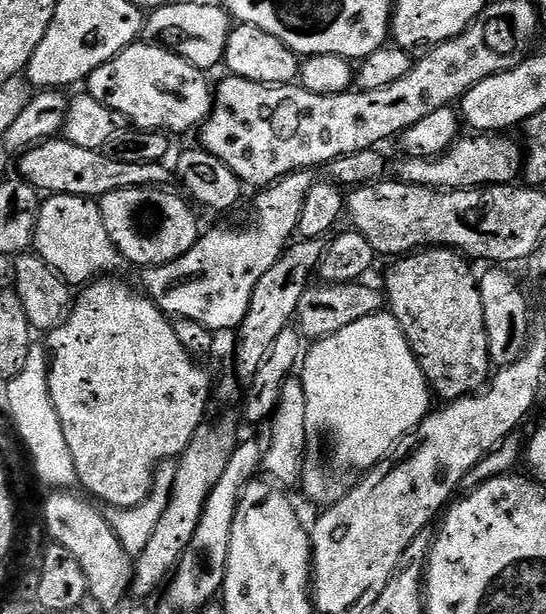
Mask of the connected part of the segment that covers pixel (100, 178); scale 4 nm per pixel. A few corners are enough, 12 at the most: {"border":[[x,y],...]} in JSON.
{"border":[[64,138],[21,153],[42,194],[101,198],[169,185],[165,163],[116,162]]}

